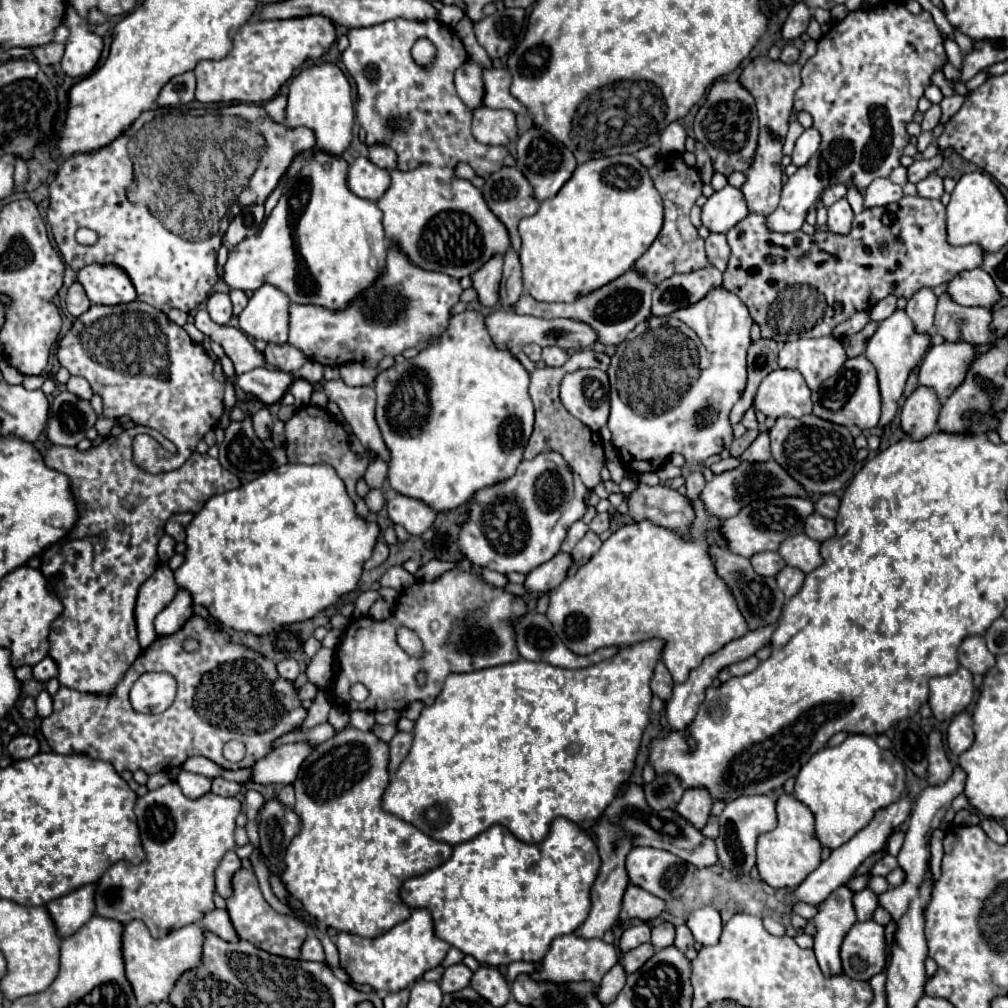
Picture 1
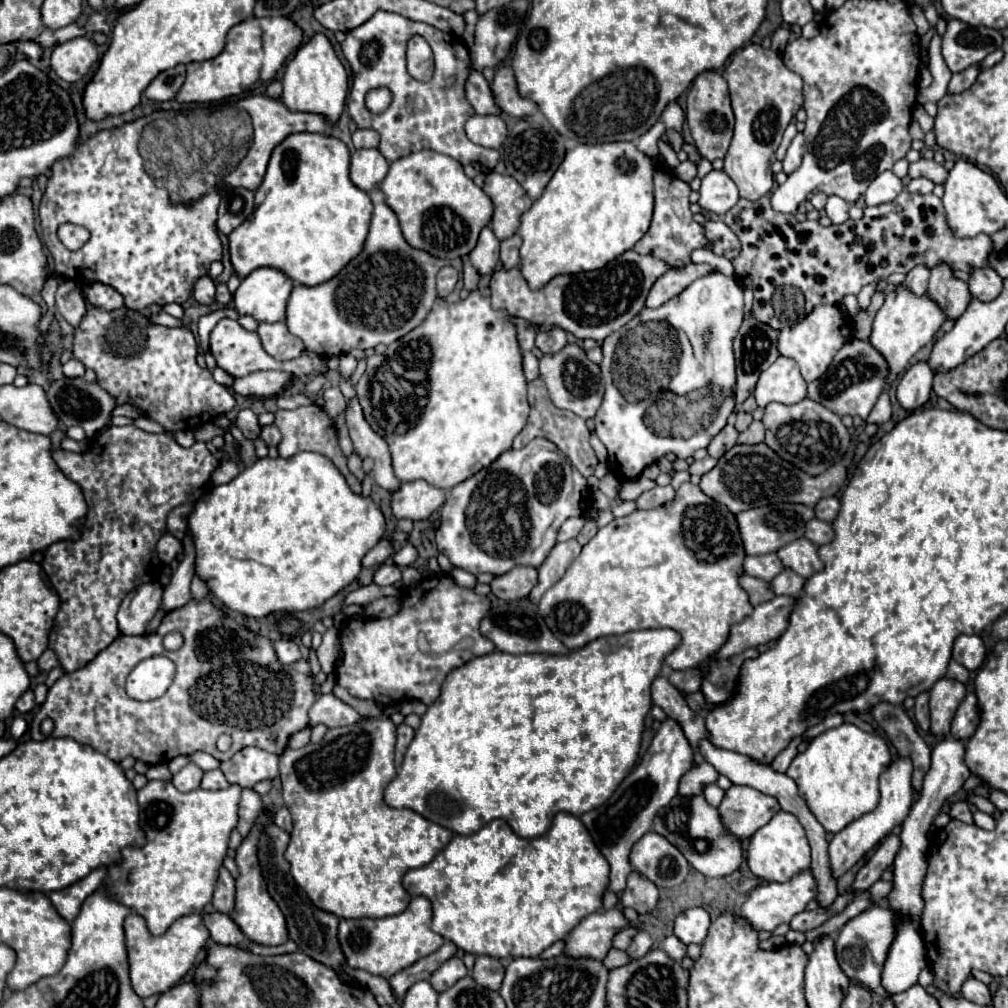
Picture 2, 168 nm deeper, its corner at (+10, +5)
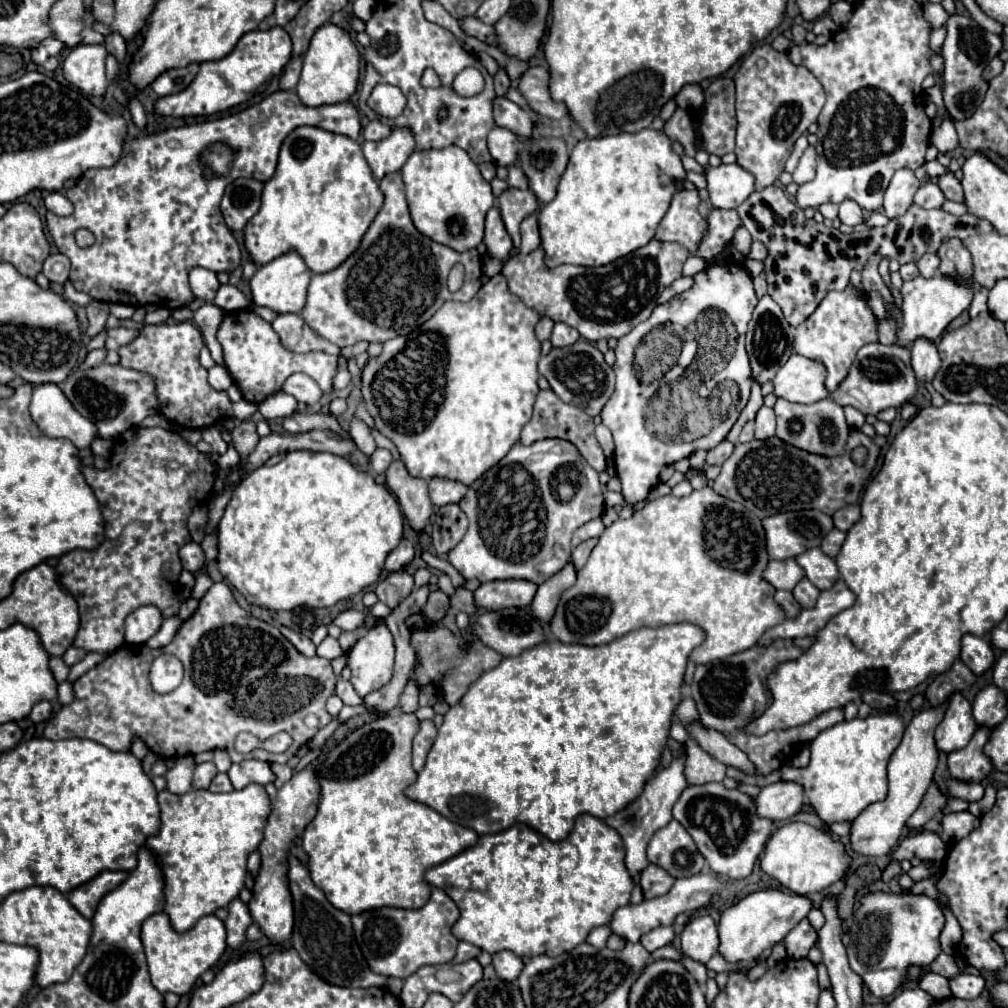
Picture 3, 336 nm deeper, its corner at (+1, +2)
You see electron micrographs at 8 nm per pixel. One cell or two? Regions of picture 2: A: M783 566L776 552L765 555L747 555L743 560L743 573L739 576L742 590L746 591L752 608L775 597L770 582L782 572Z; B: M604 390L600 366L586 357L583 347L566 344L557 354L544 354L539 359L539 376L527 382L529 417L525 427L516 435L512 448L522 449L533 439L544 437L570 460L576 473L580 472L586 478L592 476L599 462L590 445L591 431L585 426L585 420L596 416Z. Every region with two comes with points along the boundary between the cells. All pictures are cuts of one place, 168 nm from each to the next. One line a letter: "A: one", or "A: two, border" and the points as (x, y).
A: two, border (743, 572), (756, 576), (769, 582)
B: two, border (539, 375), (545, 384), (549, 400), (559, 408), (574, 412), (584, 420)

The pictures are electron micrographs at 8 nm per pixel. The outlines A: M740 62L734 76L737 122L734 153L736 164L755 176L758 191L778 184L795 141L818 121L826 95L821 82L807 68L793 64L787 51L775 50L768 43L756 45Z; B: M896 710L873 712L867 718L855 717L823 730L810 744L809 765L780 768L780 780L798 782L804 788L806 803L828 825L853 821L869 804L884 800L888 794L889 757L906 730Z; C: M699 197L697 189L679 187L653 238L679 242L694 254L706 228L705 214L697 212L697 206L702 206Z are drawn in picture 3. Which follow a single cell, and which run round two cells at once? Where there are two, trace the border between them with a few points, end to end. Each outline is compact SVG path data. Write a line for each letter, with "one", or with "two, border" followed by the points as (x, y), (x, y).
A: one
B: one
C: one

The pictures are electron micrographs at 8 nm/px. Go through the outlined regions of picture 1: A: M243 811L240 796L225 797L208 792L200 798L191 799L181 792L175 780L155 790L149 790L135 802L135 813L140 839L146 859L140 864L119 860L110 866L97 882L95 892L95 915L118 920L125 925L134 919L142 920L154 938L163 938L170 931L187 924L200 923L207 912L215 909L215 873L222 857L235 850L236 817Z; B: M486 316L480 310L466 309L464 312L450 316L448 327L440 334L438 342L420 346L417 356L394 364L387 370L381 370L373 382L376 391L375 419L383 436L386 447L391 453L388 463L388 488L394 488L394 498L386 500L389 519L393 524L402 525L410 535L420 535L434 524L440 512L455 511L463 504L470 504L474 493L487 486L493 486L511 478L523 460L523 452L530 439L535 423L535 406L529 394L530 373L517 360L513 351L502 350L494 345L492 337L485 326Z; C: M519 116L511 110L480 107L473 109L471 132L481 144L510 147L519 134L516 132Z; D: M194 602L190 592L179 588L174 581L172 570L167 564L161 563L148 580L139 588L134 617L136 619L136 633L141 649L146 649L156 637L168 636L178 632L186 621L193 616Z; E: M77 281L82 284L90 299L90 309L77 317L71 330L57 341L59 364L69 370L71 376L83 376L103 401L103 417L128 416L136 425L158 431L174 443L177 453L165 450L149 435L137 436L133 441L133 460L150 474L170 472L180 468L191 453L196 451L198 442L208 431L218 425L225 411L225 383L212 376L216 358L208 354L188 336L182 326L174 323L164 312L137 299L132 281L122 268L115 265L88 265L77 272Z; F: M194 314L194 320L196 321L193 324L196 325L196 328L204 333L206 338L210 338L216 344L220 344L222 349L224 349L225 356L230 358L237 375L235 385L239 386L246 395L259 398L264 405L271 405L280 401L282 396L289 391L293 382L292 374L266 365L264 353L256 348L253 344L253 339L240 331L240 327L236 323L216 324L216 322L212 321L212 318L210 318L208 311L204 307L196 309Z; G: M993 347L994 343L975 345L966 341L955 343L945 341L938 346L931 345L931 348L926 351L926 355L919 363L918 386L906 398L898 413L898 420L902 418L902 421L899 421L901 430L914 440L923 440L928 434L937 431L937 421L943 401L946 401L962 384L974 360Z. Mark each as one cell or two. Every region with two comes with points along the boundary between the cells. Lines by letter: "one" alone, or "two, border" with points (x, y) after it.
A: one
B: two, border (394, 494), (401, 493), (421, 499), (439, 512)
C: one
D: two, border (179, 588), (153, 620), (157, 636)
E: two, border (136, 299), (115, 305), (91, 304)
F: two, border (265, 365), (254, 367), (237, 375)
G: two, border (918, 385), (929, 386), (942, 401)

